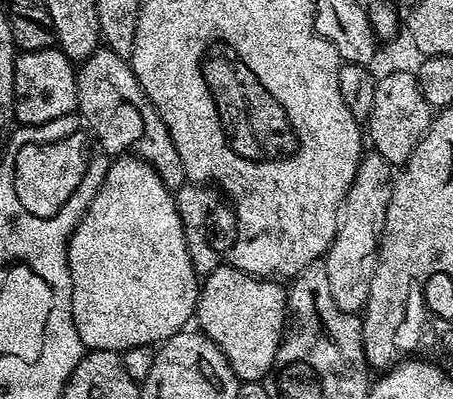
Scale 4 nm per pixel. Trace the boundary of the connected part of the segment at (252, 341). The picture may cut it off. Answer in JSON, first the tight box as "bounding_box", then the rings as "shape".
{"bounding_box":[195,264,287,382],"shape":[[[222,264],[215,272],[204,275],[203,285],[197,296],[195,322],[200,333],[205,334],[227,356],[235,376],[242,382],[261,382],[270,377],[281,340],[285,336],[287,321],[287,306],[285,310],[285,290],[280,281],[268,278],[257,278],[253,274],[245,274],[235,267]]]}

